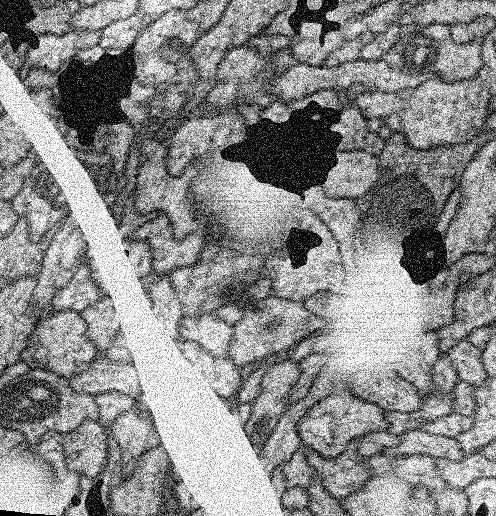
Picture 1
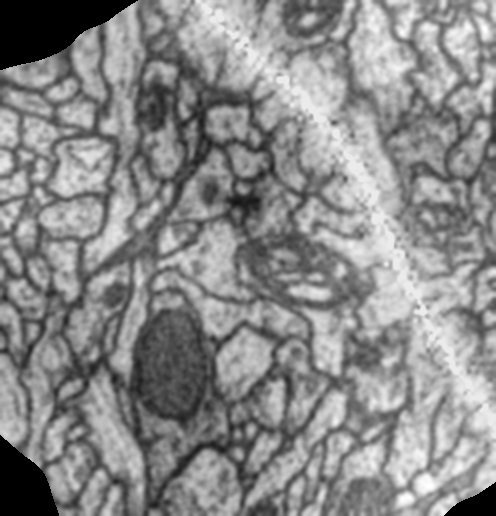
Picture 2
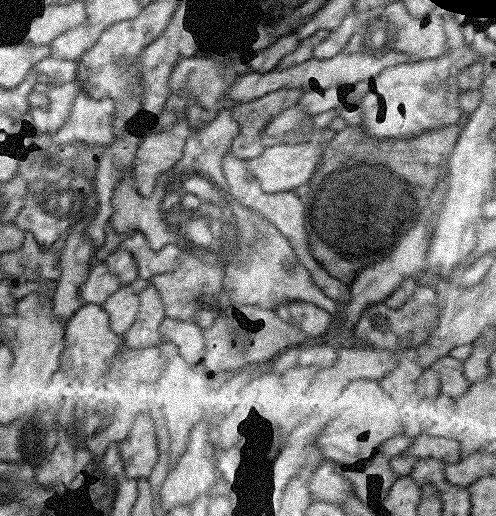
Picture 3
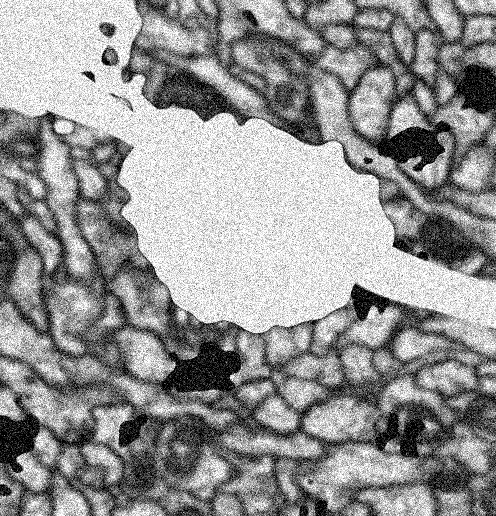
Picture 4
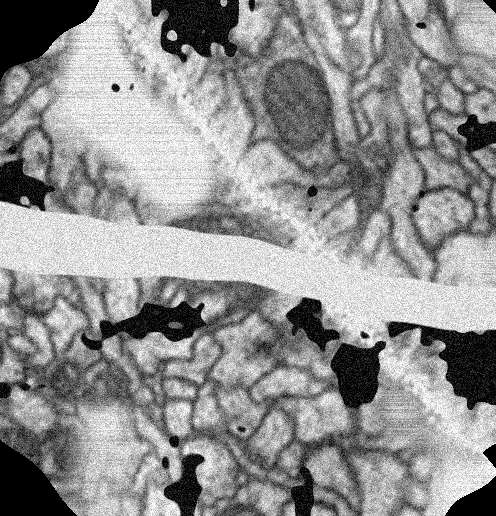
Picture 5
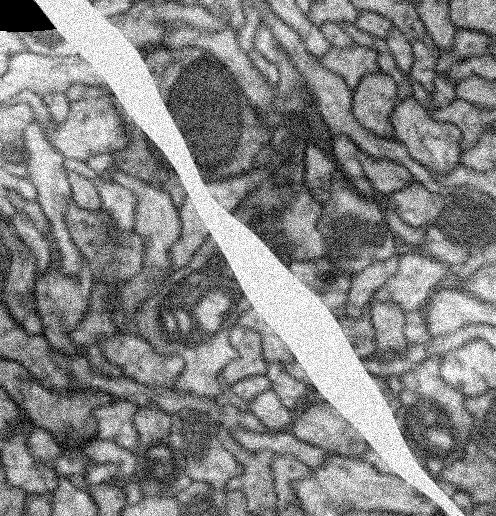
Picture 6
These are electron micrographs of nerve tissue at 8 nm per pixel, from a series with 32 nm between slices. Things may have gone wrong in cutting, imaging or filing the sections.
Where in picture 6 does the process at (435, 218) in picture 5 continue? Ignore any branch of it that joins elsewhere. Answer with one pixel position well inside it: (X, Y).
(377, 95)

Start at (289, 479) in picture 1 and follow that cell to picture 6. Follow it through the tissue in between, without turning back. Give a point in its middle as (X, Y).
(488, 155)

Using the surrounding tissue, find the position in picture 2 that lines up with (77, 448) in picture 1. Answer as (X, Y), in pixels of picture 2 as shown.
(249, 0)

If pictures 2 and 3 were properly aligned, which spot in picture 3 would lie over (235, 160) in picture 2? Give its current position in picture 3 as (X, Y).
(195, 346)

